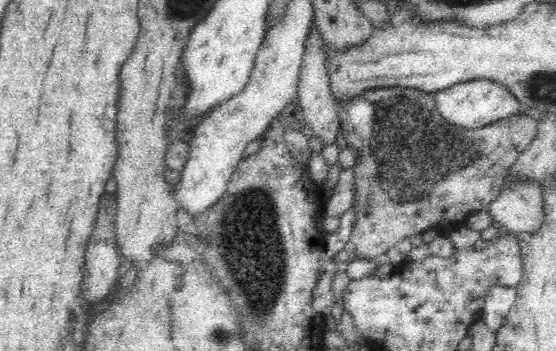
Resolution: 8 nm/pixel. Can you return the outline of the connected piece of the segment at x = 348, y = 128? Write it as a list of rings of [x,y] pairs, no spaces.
[[[391,86],[382,89],[374,89],[374,91],[368,89],[368,91],[364,91],[362,95],[358,96],[359,97],[351,98],[348,102],[338,102],[337,109],[339,118],[341,119],[342,135],[344,135],[347,145],[357,153],[355,164],[351,167],[353,169],[355,195],[357,195],[357,218],[354,222],[349,240],[356,246],[356,251],[354,252],[361,258],[368,260],[373,259],[377,255],[385,254],[388,249],[396,247],[396,245],[410,237],[410,235],[422,234],[428,228],[432,228],[438,232],[443,231],[443,233],[450,231],[450,229],[463,225],[472,213],[486,208],[503,190],[503,185],[505,184],[504,179],[506,179],[510,167],[516,163],[520,152],[528,149],[530,142],[537,134],[537,123],[539,121],[526,114],[520,113],[504,117],[504,119],[494,121],[494,123],[481,128],[466,129],[455,126],[454,124],[450,124],[450,122],[446,122],[446,120],[440,116],[440,112],[436,110],[434,94],[426,93],[416,88]]]

